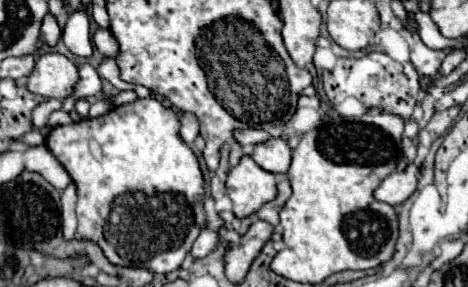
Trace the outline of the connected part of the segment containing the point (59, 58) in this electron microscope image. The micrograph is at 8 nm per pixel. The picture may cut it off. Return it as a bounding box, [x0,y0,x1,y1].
[27,51,77,99]

